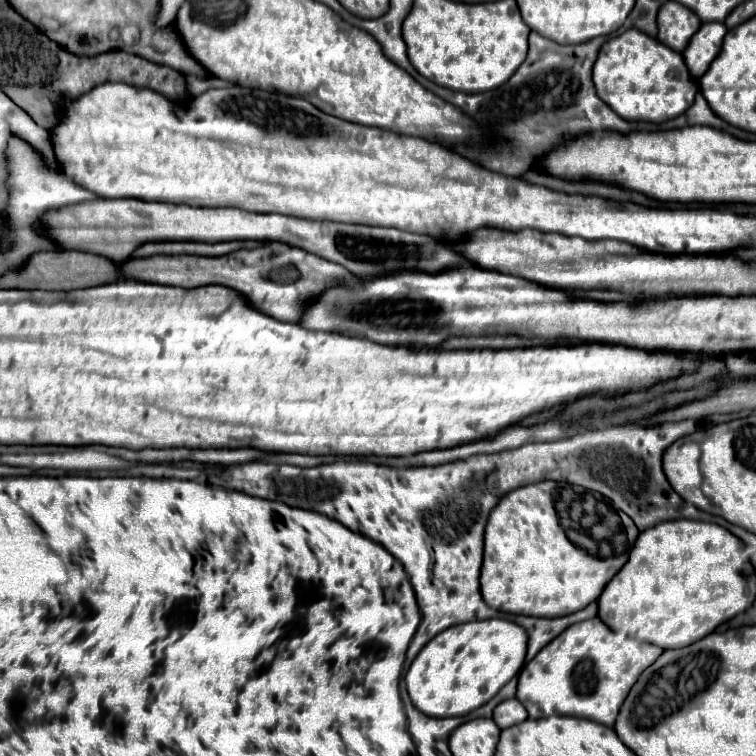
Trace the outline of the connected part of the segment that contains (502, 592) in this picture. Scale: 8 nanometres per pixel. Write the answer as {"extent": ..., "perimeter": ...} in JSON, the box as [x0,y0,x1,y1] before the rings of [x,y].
{"extent":[480,480,638,618],"perimeter":[[[544,480],[508,492],[490,512],[484,534],[484,564],[480,574],[480,590],[488,606],[512,614],[554,618],[582,610],[602,594],[604,586],[628,562],[630,550],[638,538],[638,528],[628,514],[614,504],[582,486],[568,482]]]}

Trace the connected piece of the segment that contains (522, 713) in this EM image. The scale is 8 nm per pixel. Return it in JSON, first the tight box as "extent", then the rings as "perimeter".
{"extent":[494,698,528,728],"perimeter":[[[516,698],[504,700],[494,708],[494,722],[498,724],[498,728],[508,728],[514,724],[520,724],[526,718],[528,718],[528,712]]]}

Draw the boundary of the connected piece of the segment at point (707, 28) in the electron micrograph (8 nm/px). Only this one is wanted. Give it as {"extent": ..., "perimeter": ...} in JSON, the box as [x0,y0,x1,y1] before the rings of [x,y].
{"extent":[682,22,726,78],"perimeter":[[[704,22],[700,30],[690,38],[682,56],[688,70],[692,70],[694,78],[700,78],[708,70],[710,62],[720,52],[724,34],[726,34],[726,26],[722,22]]]}

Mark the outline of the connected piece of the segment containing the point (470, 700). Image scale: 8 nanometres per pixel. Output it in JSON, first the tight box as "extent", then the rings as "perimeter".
{"extent":[406,618,526,718],"perimeter":[[[502,618],[456,624],[440,632],[420,650],[406,672],[412,704],[434,718],[464,716],[480,708],[522,670],[526,646],[526,630]]]}

